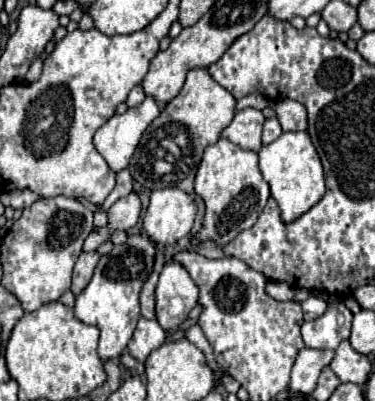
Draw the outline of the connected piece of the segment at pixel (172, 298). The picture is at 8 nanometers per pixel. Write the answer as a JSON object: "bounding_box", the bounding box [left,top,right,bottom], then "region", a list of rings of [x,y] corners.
{"bounding_box":[156,262,198,330],"region":[[[178,262],[162,268],[156,286],[156,320],[164,330],[176,328],[198,304],[198,286]]]}

